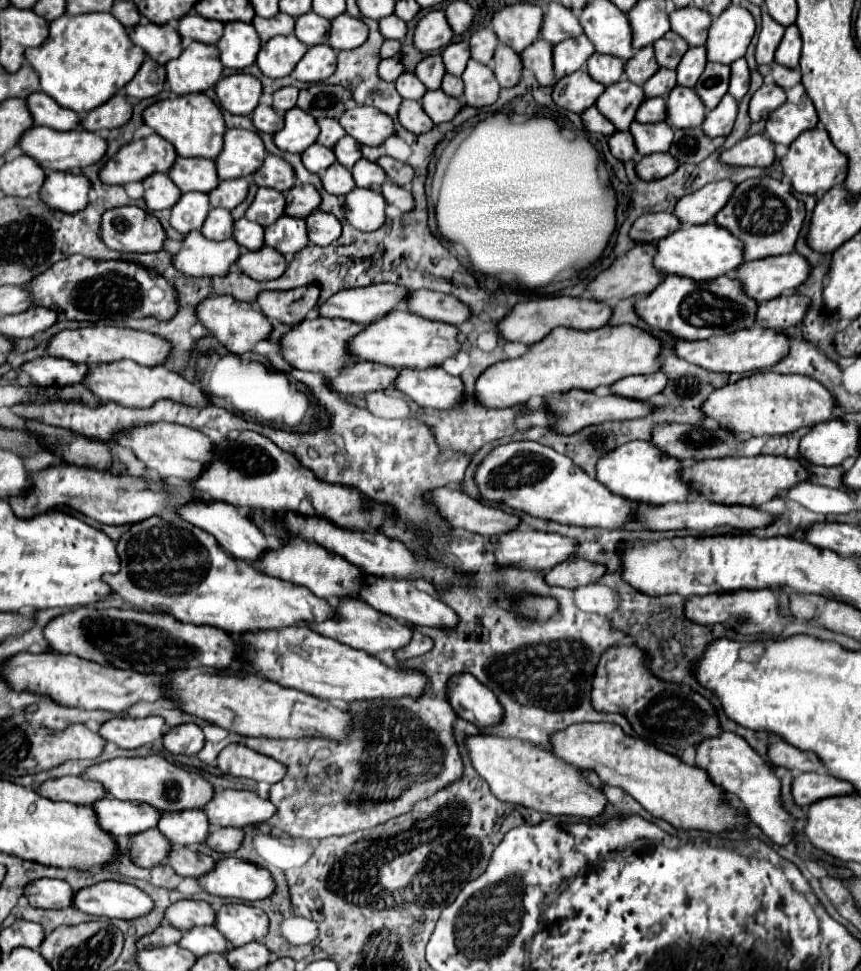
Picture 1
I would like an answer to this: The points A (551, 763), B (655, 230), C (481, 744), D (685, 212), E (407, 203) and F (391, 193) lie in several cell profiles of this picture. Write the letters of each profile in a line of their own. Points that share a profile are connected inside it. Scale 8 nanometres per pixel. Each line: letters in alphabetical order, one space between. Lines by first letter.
A C
B
D
E F

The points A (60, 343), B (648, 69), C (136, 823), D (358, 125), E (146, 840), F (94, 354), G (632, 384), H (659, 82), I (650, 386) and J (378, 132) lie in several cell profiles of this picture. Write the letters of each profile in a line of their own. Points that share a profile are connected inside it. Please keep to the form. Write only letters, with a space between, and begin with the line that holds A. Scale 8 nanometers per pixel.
A F
B
C
D J
E
G I
H

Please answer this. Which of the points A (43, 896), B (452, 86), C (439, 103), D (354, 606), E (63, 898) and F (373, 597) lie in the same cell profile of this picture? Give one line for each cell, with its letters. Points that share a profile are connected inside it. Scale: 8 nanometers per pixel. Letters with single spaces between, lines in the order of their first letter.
A E
B
C
D
F

